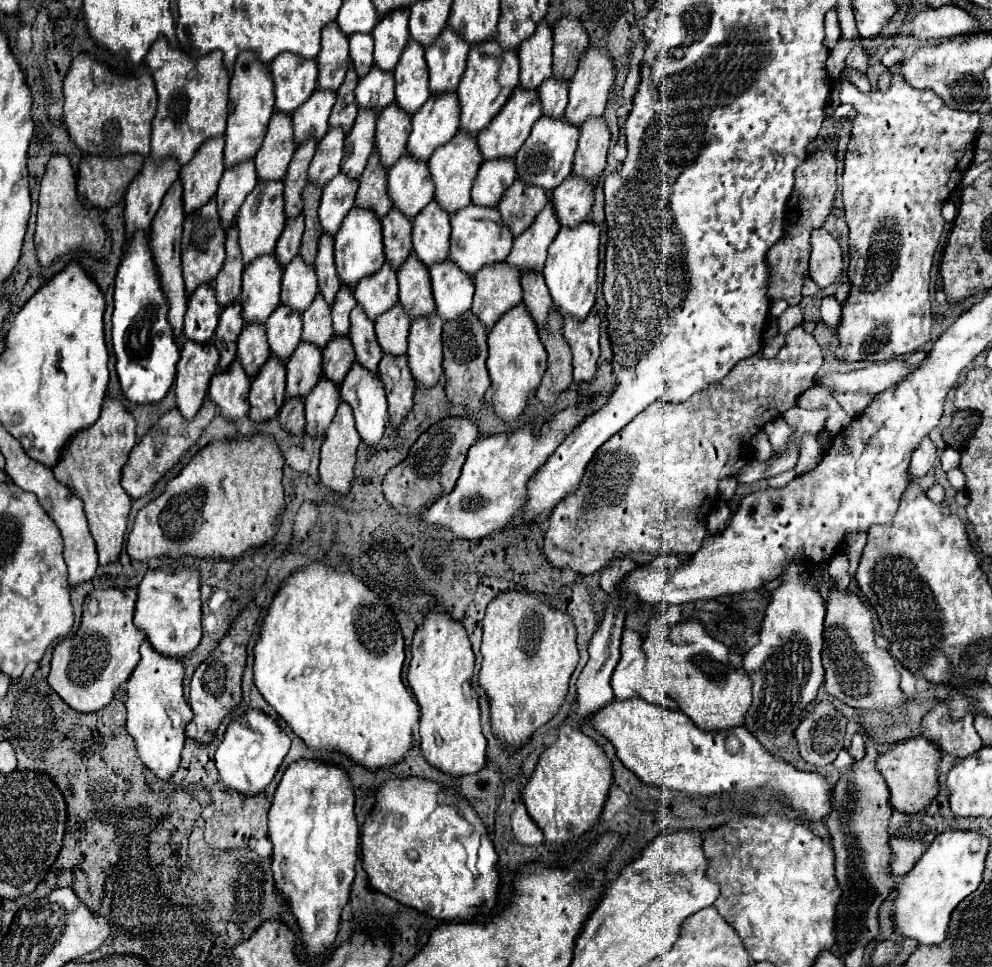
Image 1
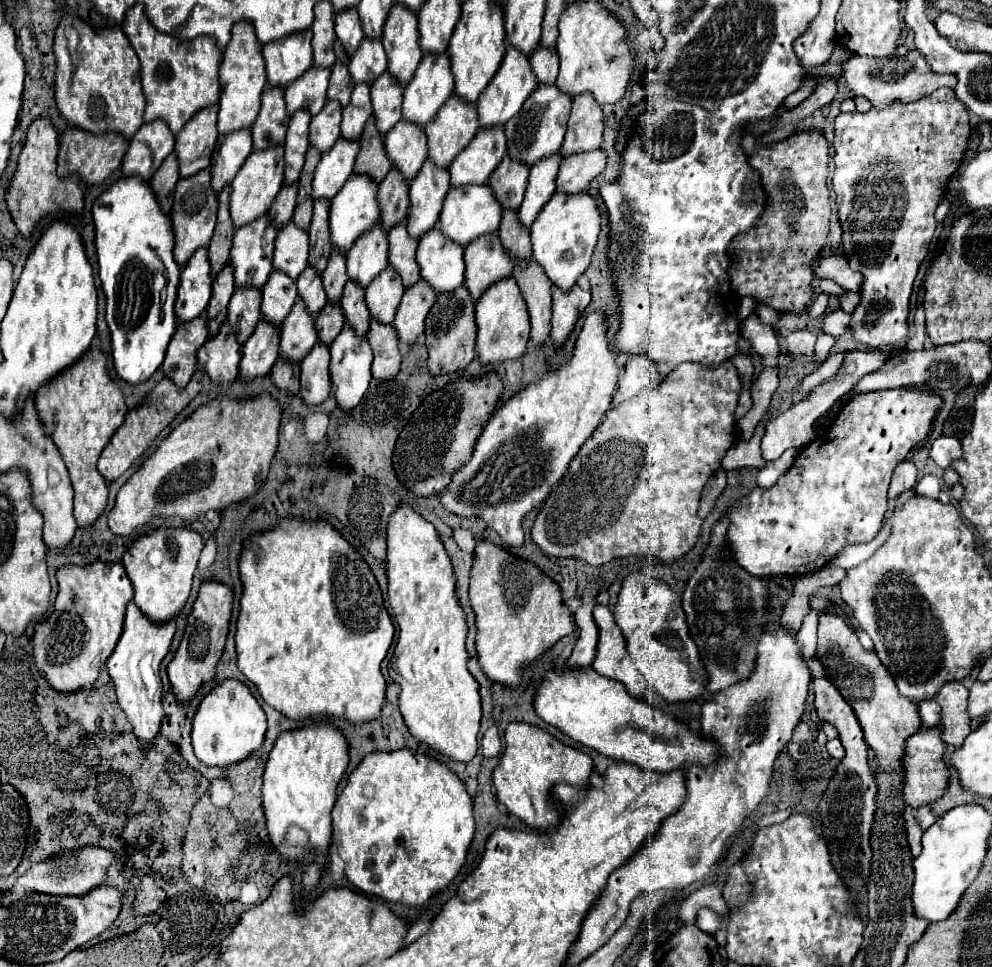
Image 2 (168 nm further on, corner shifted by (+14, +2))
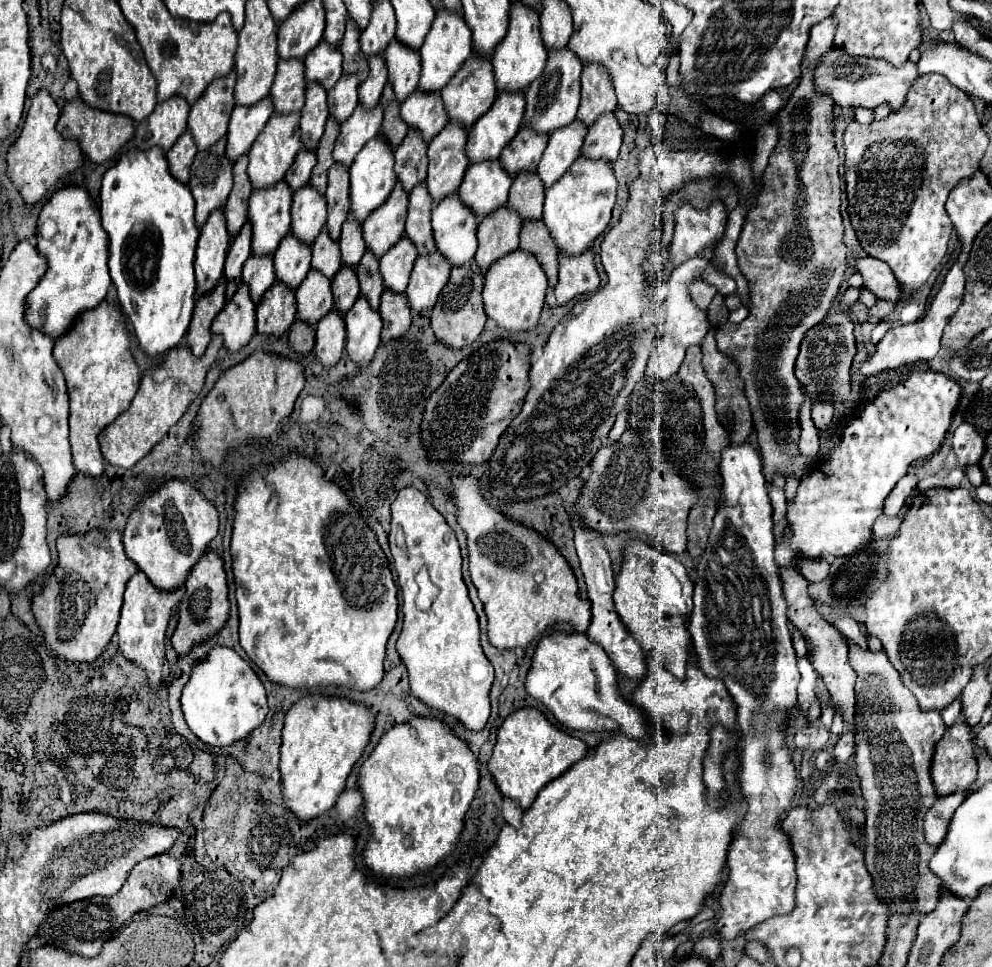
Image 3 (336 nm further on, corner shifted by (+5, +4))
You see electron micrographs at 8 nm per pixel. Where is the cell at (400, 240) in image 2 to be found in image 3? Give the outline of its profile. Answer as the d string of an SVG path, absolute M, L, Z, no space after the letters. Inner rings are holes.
M427 183L415 185L409 193L409 215L405 223L405 235L417 245L419 255L433 253L435 241L433 241L433 229L431 229L431 209L433 209L431 195L427 193Z

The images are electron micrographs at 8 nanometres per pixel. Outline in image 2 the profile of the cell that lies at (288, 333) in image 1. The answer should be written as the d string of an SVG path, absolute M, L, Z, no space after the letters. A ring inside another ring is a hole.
M272 271L262 291L262 305L260 305L262 319L268 321L272 327L282 327L296 299L298 293L296 293L294 279L286 277L280 271Z

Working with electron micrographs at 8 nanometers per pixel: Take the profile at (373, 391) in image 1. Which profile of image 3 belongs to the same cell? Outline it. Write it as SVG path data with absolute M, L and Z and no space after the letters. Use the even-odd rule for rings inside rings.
M359 295L353 307L345 313L345 325L347 325L347 355L359 367L367 367L373 359L373 353L381 337L383 321L379 317L379 311L371 309L371 305L367 305L367 299Z

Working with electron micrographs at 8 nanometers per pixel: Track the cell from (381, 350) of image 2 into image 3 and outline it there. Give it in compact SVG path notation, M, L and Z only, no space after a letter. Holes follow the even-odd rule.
M385 289L381 295L381 307L379 313L383 317L383 341L391 341L401 337L411 323L411 307L407 305L405 293L391 293L391 289Z

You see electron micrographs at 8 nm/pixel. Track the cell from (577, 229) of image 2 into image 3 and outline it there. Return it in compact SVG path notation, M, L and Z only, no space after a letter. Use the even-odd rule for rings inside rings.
M577 157L555 185L545 189L545 209L543 223L549 227L551 237L555 239L561 253L579 255L587 251L593 241L605 231L611 221L611 209L615 205L617 179L611 169L611 161L591 161L589 157Z

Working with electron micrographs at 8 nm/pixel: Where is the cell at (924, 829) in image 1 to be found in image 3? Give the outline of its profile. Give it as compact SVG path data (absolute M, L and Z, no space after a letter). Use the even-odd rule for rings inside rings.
M955 793L947 797L939 797L935 805L925 815L925 837L931 845L939 845L943 837L947 835L947 825L951 823L951 817L955 809L965 801L967 793Z

